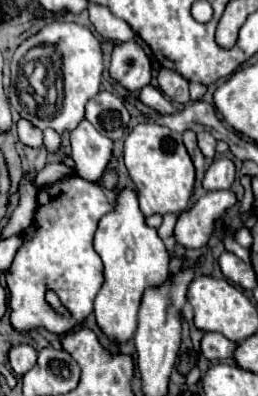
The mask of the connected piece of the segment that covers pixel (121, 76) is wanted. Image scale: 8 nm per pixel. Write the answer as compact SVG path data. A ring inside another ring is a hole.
M127 41L127 43L119 43L113 49L109 73L127 91L135 93L151 81L151 63L145 51L141 49L141 45Z

